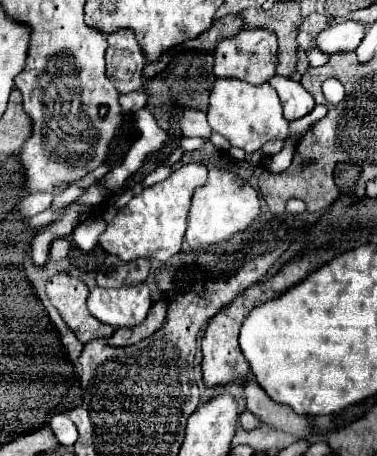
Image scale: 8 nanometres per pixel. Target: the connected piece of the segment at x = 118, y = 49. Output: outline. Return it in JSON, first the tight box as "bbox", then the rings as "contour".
{"bbox":[107,29,147,93],"contour":[[[121,29],[109,35],[107,47],[107,77],[121,93],[137,91],[143,85],[141,69],[147,59],[135,39],[135,33]]]}

